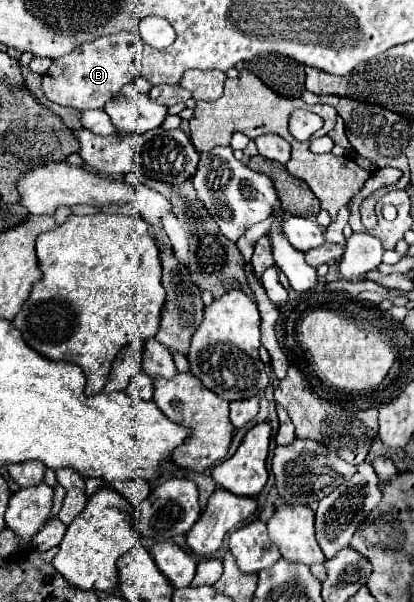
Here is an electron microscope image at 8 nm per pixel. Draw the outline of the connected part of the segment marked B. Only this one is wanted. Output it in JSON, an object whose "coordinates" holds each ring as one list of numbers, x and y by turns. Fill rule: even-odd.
{"coordinates":[[116,33,108,37,98,37,96,41,84,43,60,59,54,59,50,69,44,73,42,91,44,95,62,107,72,107,78,111,84,109,102,109,106,101,116,97,116,93,130,83,142,71,140,53,144,41,132,33]]}

